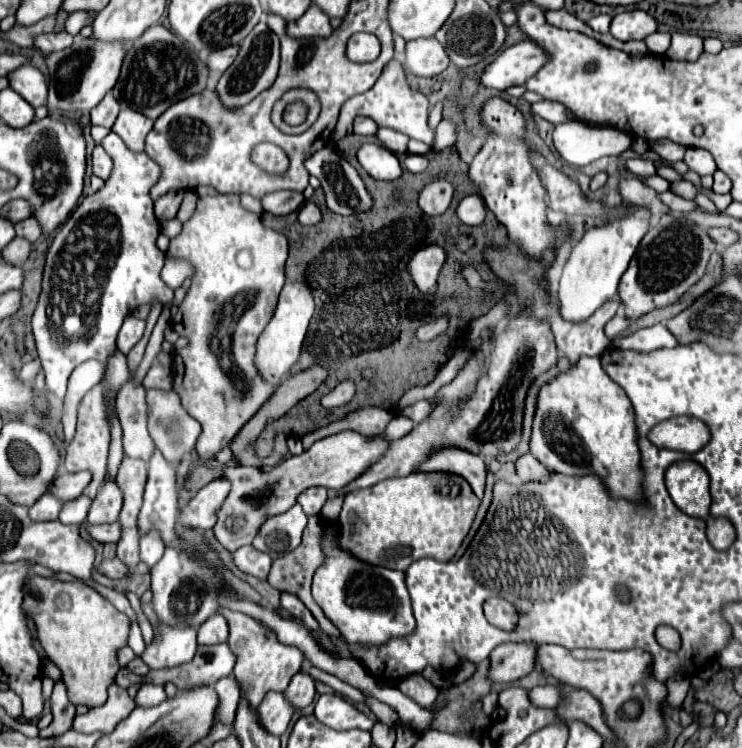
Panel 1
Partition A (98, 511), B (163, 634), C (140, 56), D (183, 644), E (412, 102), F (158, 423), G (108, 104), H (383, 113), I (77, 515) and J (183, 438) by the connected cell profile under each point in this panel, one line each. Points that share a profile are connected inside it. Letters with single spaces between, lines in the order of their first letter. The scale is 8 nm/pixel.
A
B D
C
E H
F J
G
I

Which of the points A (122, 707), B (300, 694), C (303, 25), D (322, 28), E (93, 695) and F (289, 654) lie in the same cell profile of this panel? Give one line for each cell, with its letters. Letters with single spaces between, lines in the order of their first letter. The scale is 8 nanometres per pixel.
A
B
C D
E
F

